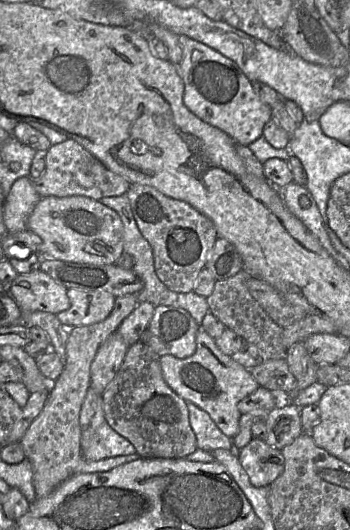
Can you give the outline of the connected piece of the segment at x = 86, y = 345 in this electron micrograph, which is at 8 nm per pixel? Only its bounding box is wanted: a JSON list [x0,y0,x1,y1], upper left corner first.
[19,294,138,499]

